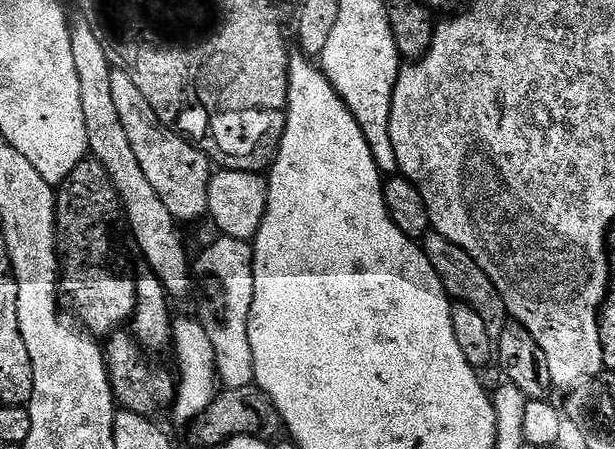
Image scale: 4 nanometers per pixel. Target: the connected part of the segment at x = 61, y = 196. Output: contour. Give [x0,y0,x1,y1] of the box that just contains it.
[56,159,138,339]

